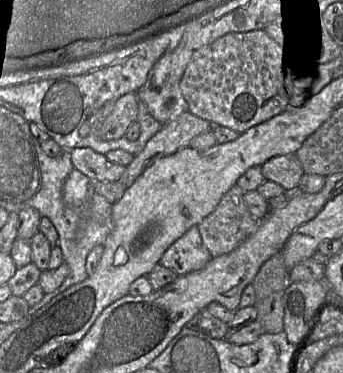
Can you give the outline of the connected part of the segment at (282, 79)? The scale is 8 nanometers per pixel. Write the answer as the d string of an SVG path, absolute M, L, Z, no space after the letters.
M266 25L264 29L252 30L248 32L228 33L215 40L210 45L197 50L193 54L192 59L184 72L180 82L180 88L185 100L188 103L188 110L192 114L208 120L213 125L222 125L227 124L227 122L235 122L238 123L238 125L244 125L244 130L247 130L251 126L262 123L283 112L290 104L310 91L318 82L319 72L314 64L314 61L310 56L308 56L296 38L292 35L279 31L276 26Z

